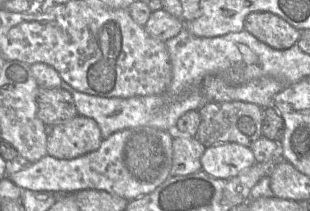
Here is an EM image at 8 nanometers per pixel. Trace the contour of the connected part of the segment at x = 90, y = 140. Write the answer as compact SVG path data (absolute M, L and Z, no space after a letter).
M76 117L49 127L47 153L58 159L74 159L96 151L104 138L95 120Z

